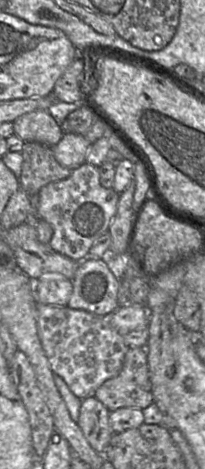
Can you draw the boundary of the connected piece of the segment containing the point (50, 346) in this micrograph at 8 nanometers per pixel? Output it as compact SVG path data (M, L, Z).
M37 303L37 328L43 350L52 371L60 376L70 390L80 399L83 400L89 396L95 396L96 390L106 380L120 373L128 347L124 343L123 336L111 327L107 318L67 306Z

